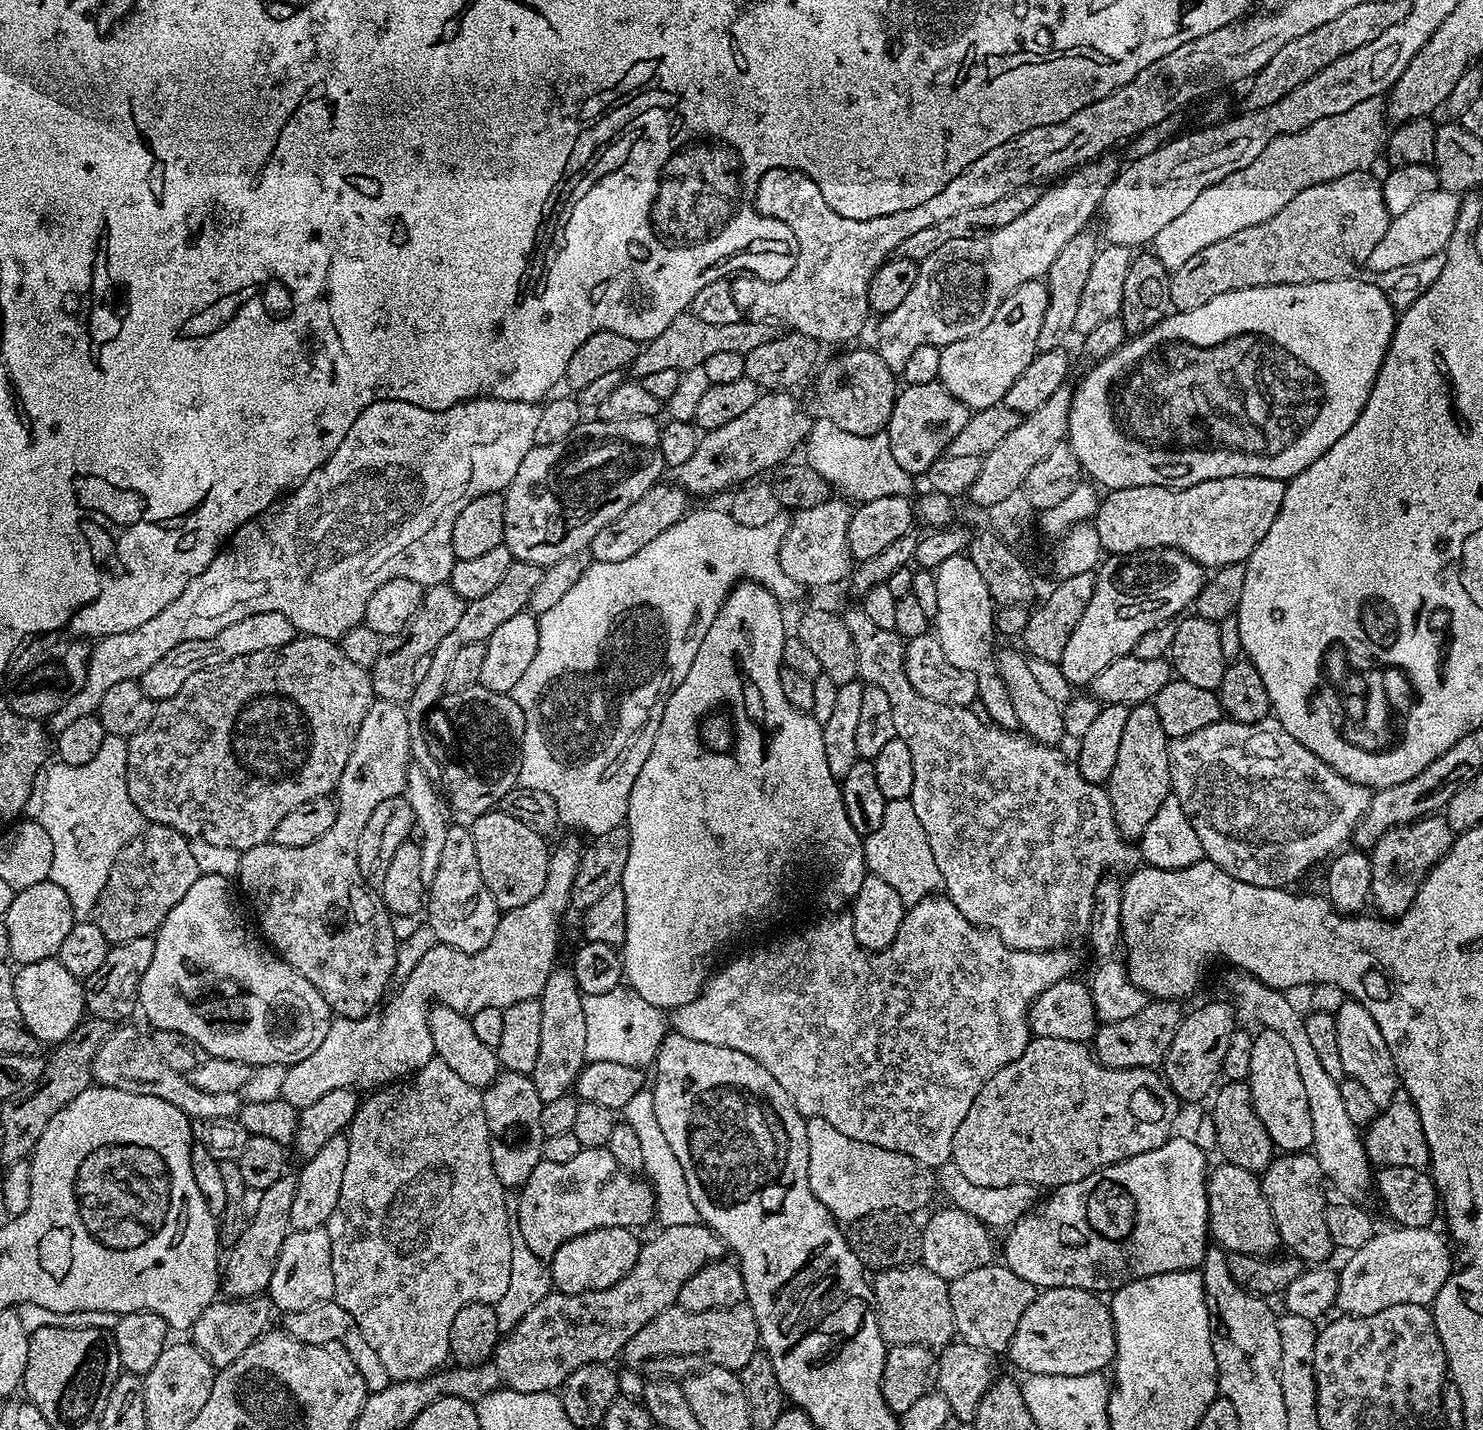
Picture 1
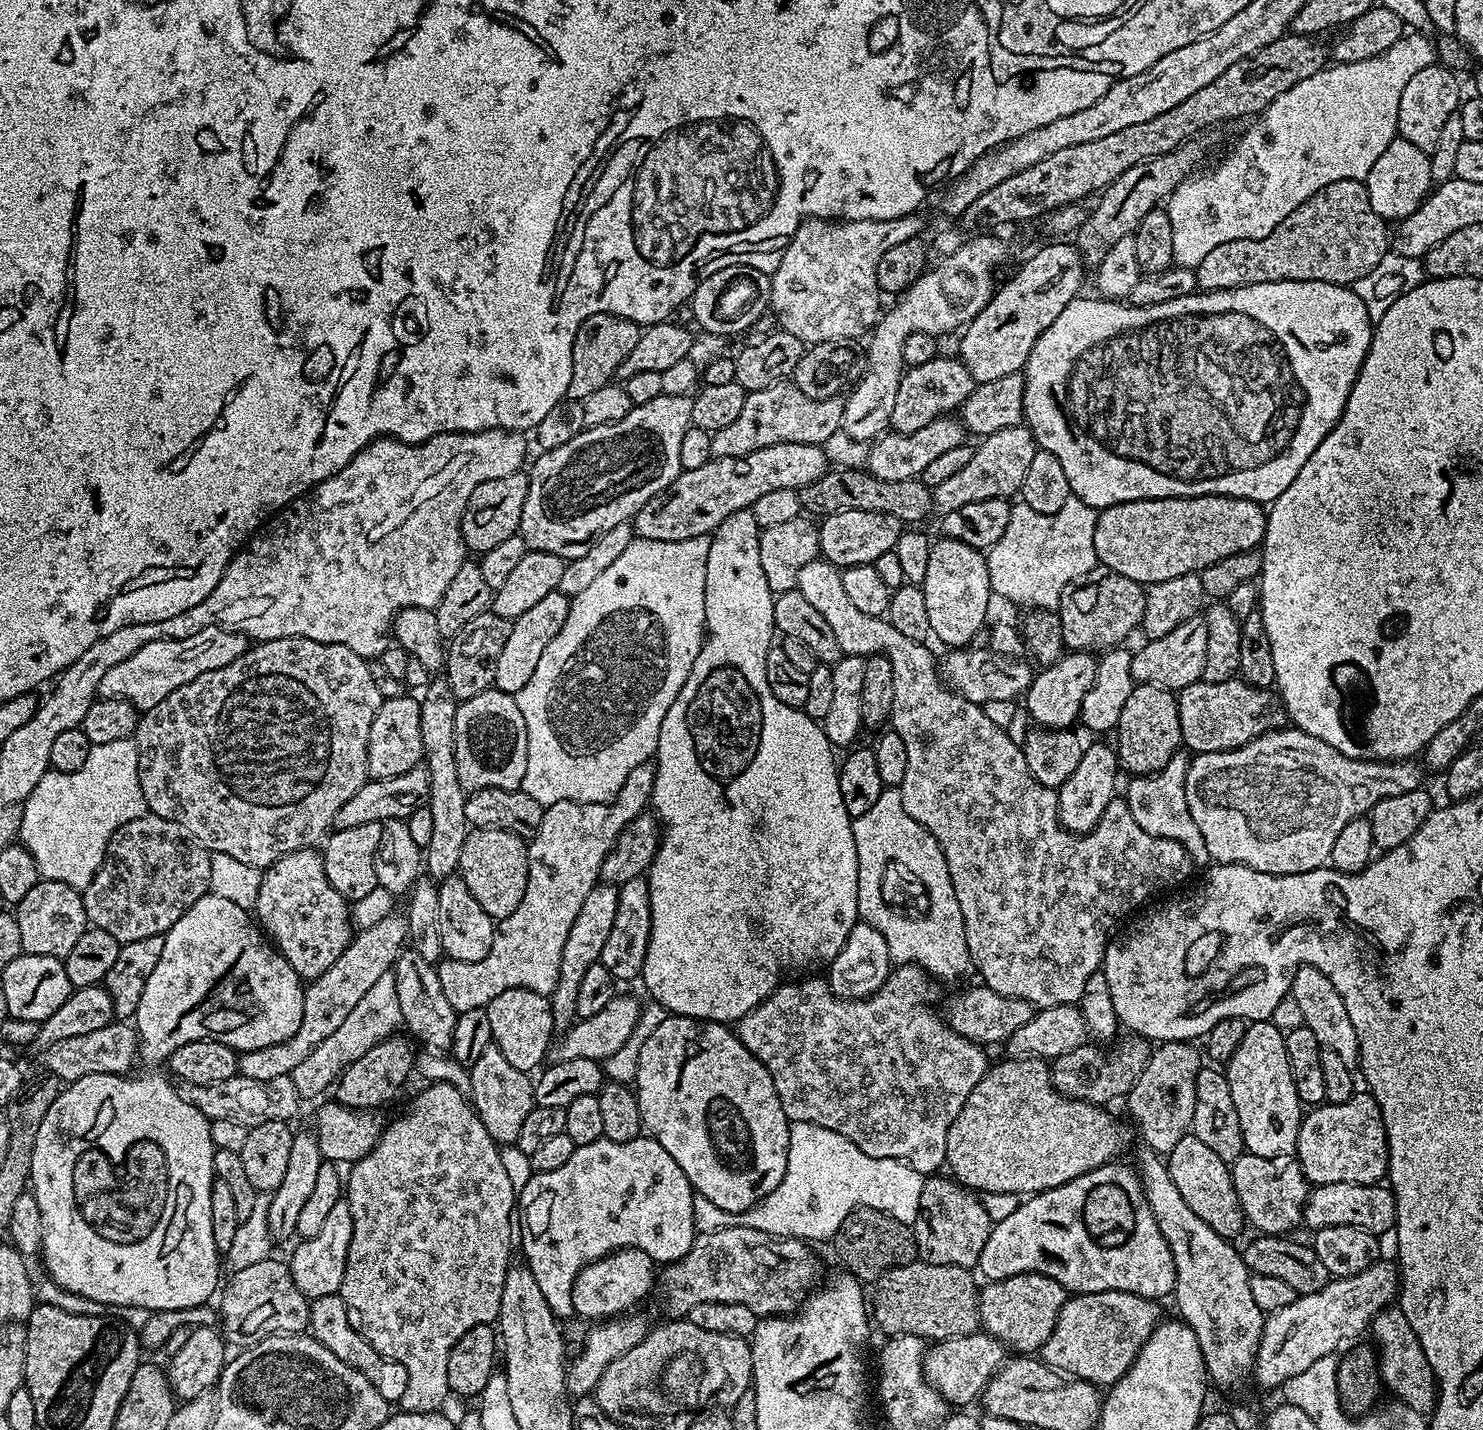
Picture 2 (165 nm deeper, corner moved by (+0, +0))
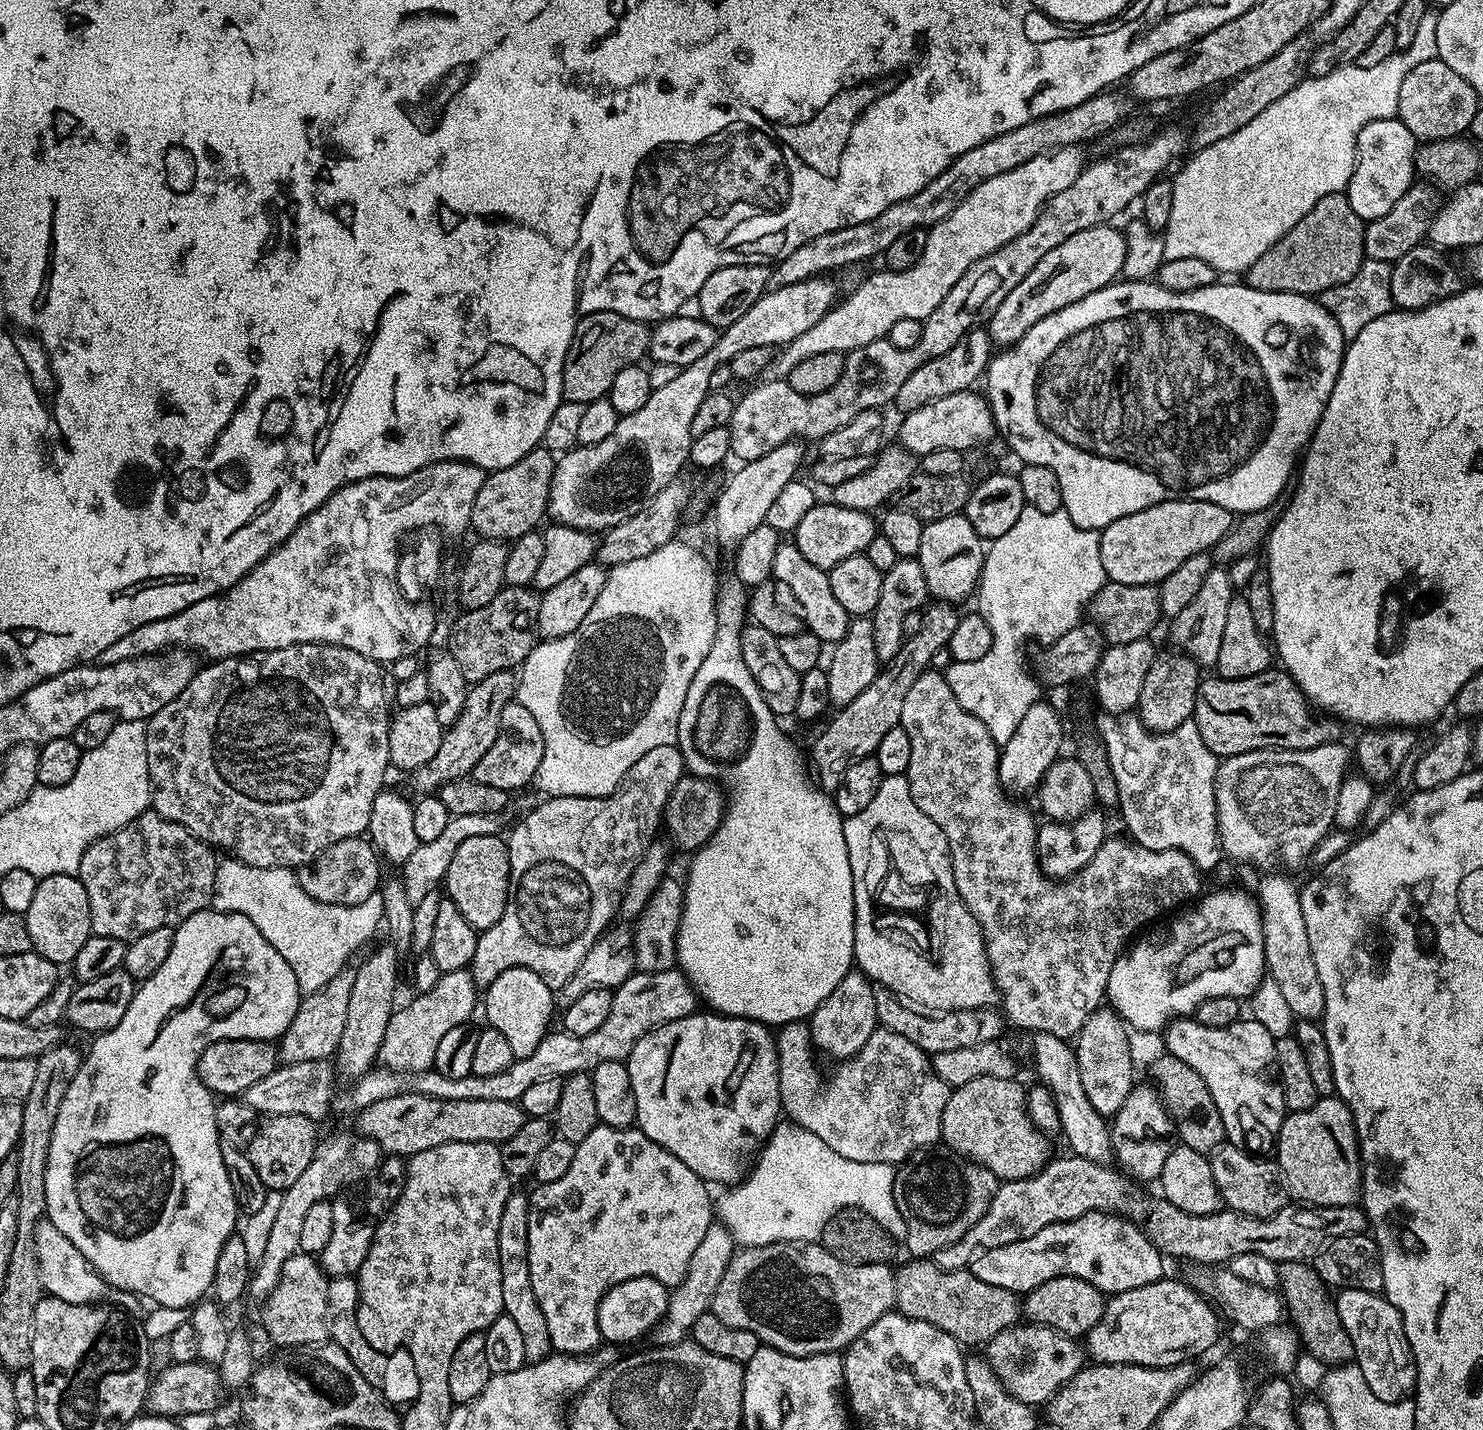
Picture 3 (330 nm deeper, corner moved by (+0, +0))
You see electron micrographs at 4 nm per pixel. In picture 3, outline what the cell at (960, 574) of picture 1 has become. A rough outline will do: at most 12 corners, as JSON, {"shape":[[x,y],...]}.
{"shape":[[962,514],[927,521],[918,559],[929,597],[980,583],[985,541]]}

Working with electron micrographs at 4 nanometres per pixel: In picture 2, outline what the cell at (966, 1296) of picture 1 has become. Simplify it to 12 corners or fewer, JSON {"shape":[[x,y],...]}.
{"shape":[[1027,1272],[980,1288],[980,1328],[1016,1354],[1050,1338],[1069,1291]]}

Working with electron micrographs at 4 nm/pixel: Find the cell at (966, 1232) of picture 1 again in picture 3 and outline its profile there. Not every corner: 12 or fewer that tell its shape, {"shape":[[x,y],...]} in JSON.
{"shape":[[947,1146],[896,1168],[903,1243],[930,1258],[986,1214],[998,1181]]}

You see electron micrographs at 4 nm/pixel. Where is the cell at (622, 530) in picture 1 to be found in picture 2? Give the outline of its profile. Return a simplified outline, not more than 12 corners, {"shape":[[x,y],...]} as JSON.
{"shape":[[778,442],[683,470],[634,517],[641,540],[708,536],[769,491],[829,471]]}

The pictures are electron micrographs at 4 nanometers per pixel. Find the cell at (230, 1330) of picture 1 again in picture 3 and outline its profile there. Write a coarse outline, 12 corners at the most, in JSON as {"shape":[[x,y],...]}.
{"shape":[[307,1252],[286,1258],[263,1303],[273,1345],[329,1343],[329,1277]]}

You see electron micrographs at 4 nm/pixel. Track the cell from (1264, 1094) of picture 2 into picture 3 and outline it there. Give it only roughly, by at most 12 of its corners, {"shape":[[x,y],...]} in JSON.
{"shape":[[1176,1018],[1167,1055],[1206,1082],[1227,1143],[1271,1153],[1286,1109],[1276,1037]]}

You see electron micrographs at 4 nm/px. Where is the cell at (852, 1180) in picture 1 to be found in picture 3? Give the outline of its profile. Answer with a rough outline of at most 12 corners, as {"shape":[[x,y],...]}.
{"shape":[[777,1123],[715,1215],[741,1249],[819,1241],[844,1208],[906,1238],[896,1168]]}

